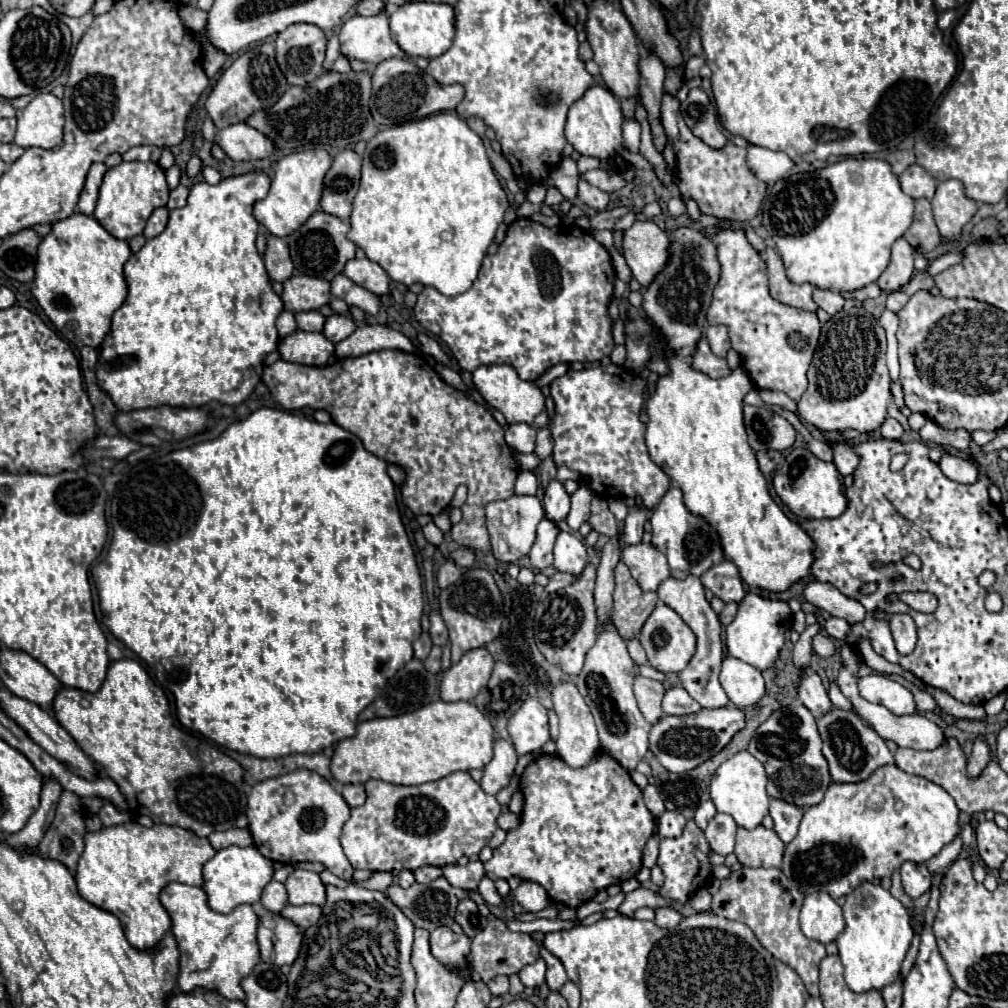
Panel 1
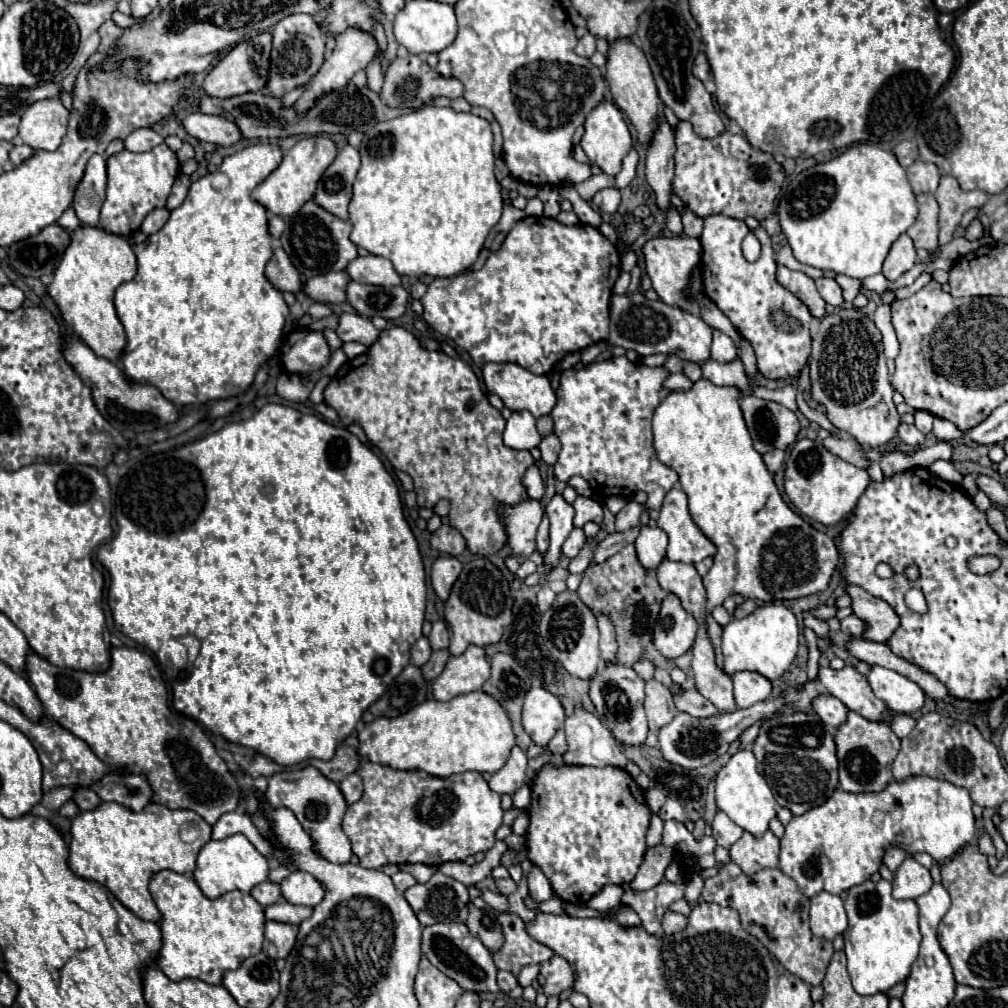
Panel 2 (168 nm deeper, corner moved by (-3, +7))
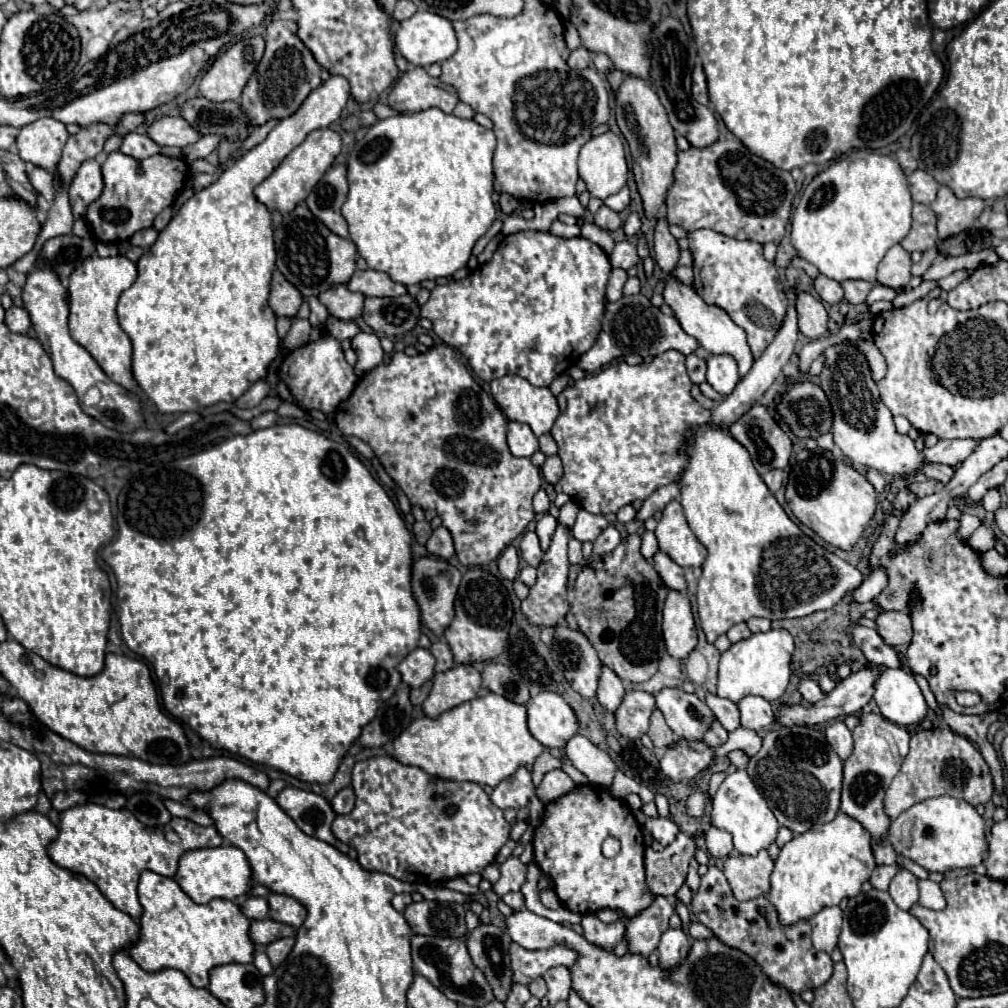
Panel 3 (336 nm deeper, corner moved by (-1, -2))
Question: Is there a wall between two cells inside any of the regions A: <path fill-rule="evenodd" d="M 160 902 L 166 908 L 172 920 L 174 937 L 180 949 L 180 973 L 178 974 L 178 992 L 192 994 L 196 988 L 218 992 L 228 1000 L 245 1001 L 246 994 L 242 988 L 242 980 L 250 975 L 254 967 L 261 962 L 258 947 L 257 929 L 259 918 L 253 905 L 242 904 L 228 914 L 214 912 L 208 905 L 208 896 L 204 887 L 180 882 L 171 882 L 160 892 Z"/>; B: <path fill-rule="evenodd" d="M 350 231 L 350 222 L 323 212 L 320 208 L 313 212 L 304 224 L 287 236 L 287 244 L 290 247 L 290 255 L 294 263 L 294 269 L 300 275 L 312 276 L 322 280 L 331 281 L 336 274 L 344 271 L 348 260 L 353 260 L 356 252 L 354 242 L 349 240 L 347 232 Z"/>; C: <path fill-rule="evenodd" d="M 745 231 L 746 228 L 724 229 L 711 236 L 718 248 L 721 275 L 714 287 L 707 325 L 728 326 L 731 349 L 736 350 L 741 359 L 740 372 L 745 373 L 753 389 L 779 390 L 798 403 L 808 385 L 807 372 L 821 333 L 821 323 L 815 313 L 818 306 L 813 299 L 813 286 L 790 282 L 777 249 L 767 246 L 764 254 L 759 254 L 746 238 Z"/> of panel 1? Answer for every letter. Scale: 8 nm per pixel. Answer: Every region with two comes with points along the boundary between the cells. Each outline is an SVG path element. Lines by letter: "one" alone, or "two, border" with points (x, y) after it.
A: one
B: one
C: two, border (762, 254), (761, 256), (766, 267), (768, 292), (775, 299), (783, 303), (814, 312)

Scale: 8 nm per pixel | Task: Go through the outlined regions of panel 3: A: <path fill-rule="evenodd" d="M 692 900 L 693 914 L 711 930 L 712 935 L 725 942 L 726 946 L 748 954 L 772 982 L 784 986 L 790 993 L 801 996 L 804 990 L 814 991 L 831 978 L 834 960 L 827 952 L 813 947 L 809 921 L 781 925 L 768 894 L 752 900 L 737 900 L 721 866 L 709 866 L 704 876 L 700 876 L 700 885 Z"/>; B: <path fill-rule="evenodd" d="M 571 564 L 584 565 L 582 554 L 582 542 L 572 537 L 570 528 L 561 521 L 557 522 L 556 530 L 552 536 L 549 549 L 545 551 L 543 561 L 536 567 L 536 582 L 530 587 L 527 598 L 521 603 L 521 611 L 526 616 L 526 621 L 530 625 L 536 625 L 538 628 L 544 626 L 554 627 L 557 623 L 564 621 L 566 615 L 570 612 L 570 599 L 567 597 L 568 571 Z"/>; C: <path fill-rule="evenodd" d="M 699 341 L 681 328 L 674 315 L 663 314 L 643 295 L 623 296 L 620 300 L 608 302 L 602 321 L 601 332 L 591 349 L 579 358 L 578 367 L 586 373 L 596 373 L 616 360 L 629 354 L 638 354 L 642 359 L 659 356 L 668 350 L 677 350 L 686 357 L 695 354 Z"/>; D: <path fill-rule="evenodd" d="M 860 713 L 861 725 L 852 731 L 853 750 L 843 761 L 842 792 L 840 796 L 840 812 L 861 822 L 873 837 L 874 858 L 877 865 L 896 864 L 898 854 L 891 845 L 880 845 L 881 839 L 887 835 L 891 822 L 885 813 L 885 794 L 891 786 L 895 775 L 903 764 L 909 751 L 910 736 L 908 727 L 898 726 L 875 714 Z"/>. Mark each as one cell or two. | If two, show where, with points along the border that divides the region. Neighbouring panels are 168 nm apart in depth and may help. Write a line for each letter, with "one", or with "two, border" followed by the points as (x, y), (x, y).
A: one
B: two, border (572, 537), (567, 543), (567, 559), (570, 564)
C: one
D: one

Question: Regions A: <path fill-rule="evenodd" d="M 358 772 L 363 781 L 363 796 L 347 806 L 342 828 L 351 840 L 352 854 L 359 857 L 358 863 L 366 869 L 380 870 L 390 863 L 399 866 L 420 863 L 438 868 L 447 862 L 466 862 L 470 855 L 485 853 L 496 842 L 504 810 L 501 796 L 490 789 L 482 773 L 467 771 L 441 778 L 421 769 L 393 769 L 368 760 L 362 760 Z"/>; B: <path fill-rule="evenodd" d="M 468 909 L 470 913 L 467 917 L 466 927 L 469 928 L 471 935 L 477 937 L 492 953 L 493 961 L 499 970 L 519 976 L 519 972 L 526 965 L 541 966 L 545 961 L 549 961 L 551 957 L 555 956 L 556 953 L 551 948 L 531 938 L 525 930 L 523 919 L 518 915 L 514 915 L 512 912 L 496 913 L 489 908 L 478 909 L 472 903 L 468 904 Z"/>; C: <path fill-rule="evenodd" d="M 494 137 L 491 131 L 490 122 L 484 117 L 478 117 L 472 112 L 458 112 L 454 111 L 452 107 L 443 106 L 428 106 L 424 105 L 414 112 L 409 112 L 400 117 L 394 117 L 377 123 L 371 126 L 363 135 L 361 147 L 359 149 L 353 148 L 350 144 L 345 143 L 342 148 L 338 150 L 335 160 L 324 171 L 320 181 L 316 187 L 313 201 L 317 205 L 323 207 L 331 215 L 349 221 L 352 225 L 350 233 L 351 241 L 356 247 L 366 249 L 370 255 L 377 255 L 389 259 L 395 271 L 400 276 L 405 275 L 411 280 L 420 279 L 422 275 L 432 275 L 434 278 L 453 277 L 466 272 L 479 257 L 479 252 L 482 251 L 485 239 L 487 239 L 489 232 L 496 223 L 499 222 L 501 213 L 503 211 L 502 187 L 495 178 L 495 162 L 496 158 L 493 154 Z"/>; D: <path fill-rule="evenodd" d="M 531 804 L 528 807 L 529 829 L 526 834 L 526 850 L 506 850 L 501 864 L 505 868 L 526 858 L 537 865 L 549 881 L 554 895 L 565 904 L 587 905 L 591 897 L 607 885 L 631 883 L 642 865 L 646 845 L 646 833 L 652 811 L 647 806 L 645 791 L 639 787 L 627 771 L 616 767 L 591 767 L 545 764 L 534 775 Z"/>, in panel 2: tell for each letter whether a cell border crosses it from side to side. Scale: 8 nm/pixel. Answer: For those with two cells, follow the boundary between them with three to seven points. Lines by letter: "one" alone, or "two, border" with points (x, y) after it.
A: one
B: two, border (497, 913), (496, 917), (502, 931), (503, 941), (500, 948), (492, 954)
C: two, border (358, 149), (360, 162), (351, 185), (350, 199), (347, 206), (348, 220)
D: one

